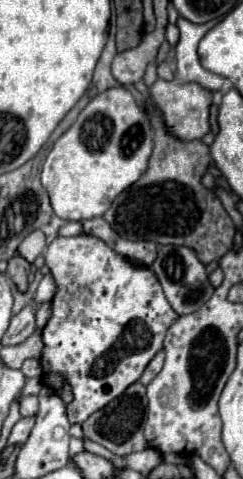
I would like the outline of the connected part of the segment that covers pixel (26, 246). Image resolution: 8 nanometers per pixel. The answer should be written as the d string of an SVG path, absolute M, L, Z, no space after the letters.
M31 232L21 244L19 244L19 252L29 260L33 262L45 248L45 234L43 232Z

